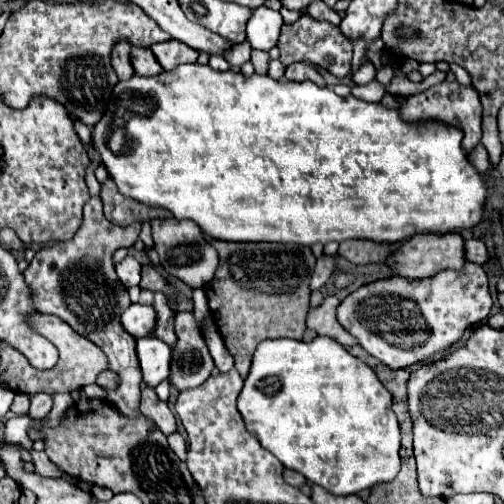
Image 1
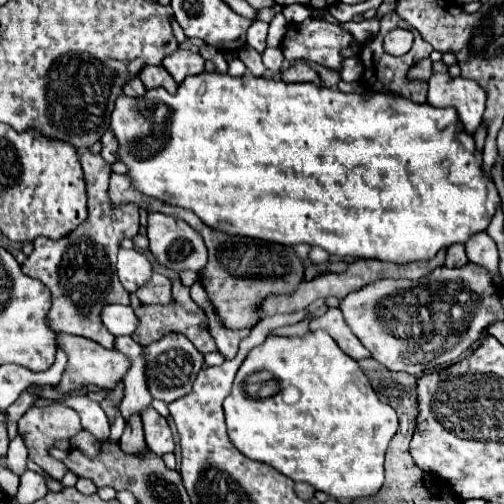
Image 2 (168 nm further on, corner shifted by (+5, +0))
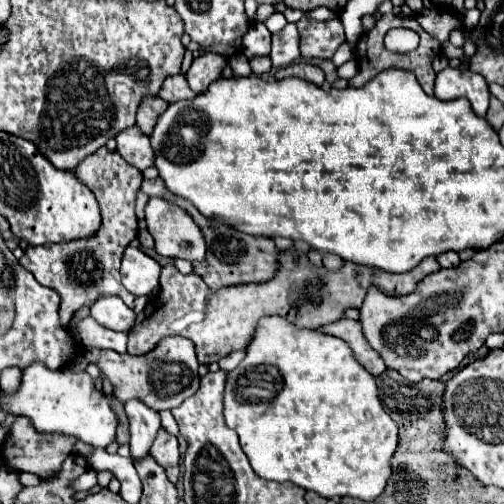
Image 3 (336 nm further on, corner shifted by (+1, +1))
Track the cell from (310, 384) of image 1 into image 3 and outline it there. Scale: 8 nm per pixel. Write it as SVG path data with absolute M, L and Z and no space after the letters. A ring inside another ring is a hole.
M261 319L261 327L257 327L257 337L251 339L249 347L247 347L247 355L245 359L229 373L227 377L227 389L225 389L225 421L227 425L237 431L241 447L245 451L245 455L249 457L249 463L253 467L253 471L263 477L263 479L271 479L271 481L291 481L303 489L315 491L325 499L331 497L357 497L363 501L375 501L383 491L387 481L393 475L391 469L391 459L393 453L397 449L397 441L399 441L399 429L397 423L389 417L389 413L383 409L379 395L377 395L377 385L371 373L367 373L351 355L351 349L337 337L329 337L321 331L311 331L311 329L297 329L297 327L289 327L289 323L285 323L285 319ZM257 365L273 365L279 371L255 371Z

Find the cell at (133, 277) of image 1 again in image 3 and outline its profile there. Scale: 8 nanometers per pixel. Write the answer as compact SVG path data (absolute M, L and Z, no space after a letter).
M127 247L121 259L121 283L129 293L135 297L149 295L153 289L159 287L159 273L161 267L155 259L145 255L137 247Z

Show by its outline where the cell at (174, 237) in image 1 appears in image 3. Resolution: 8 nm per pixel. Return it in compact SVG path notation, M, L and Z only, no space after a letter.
M149 199L145 207L145 219L149 233L155 239L155 251L169 259L187 259L187 261L203 261L205 259L205 237L195 221L177 205L167 203L163 199Z

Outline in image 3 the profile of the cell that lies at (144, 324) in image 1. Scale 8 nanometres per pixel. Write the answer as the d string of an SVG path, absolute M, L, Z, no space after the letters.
M101 297L97 299L97 303L93 303L91 317L113 331L129 333L135 325L137 315L121 301L121 297Z

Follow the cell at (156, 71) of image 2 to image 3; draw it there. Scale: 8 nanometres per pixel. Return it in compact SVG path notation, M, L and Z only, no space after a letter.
M179 73L179 75L169 75L163 81L163 85L159 89L159 97L165 99L167 103L173 103L177 99L193 99L195 93L189 89L185 77Z

